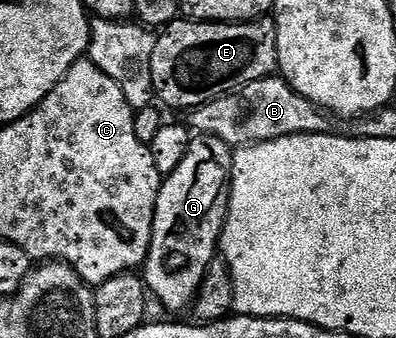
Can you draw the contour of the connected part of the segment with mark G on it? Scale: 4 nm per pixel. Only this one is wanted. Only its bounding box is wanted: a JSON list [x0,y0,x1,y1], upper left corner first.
[144,135,234,311]

